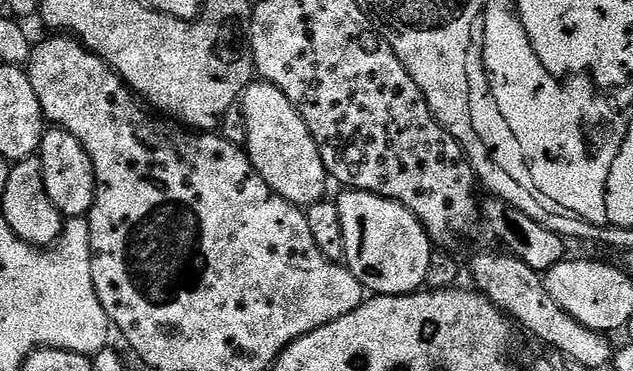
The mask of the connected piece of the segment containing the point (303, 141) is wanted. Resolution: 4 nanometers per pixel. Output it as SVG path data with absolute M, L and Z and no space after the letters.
M254 81L244 90L242 106L248 130L248 160L262 181L266 181L278 197L298 208L307 209L321 202L327 196L324 194L328 191L330 176L322 165L314 137L310 137L310 129L306 129L306 121L302 121L298 109L286 101L286 93L269 83Z

